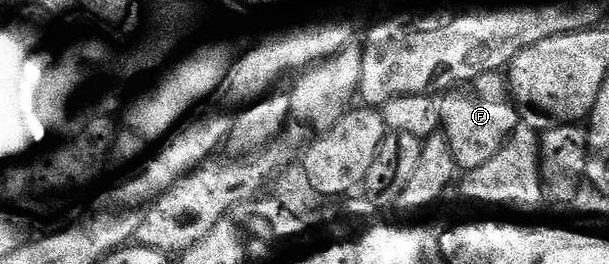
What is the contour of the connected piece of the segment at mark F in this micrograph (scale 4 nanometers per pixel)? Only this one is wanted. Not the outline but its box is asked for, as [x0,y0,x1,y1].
[440,75,519,172]

